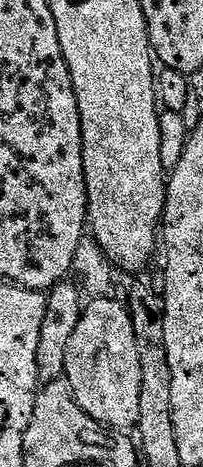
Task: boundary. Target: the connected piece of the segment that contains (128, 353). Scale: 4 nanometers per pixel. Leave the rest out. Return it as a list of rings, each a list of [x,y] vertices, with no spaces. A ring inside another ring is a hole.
[[[94,298],[83,307],[82,317],[76,322],[76,330],[72,330],[72,342],[68,346],[68,358],[66,359],[65,381],[69,384],[74,401],[80,406],[80,410],[84,410],[84,414],[88,414],[96,422],[105,424],[107,428],[115,430],[130,430],[135,427],[140,418],[140,353],[136,350],[136,330],[132,330],[132,318],[130,317],[130,309],[125,303],[122,304],[115,298]]]

